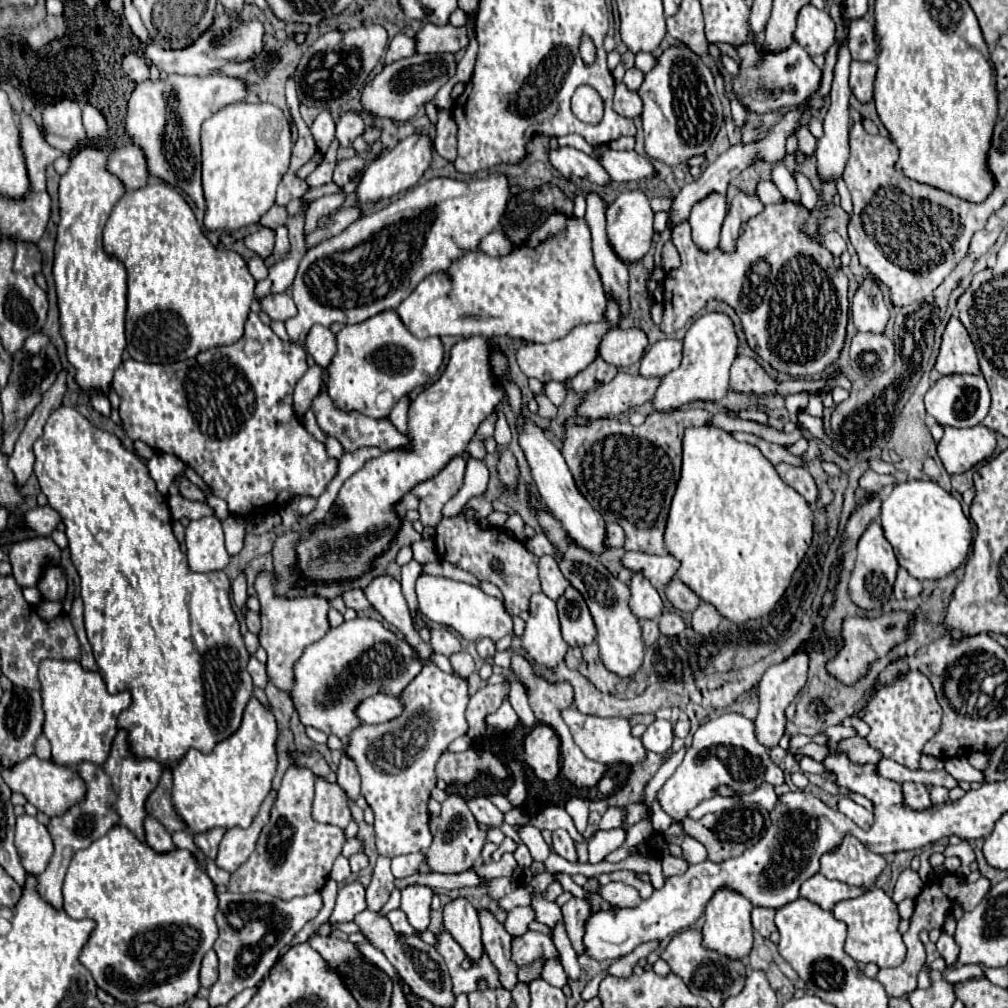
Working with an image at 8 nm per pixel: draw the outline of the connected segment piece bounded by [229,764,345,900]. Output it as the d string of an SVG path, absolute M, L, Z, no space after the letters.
M295 764L287 768L277 792L277 802L271 810L271 820L261 830L255 852L231 874L231 892L261 890L275 898L291 900L319 892L325 886L333 862L343 850L345 832L333 824L319 824L311 818L315 780L317 776L309 768L297 768Z

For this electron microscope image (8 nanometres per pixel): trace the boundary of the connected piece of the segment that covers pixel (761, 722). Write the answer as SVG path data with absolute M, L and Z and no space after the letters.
M801 646L791 656L787 656L783 662L773 664L771 668L767 668L767 672L763 674L763 678L761 678L759 686L757 686L757 690L759 690L759 714L755 718L757 740L763 746L775 748L779 738L783 736L783 732L785 732L785 708L789 706L789 702L797 696L797 692L807 682L807 664L809 664L807 648Z

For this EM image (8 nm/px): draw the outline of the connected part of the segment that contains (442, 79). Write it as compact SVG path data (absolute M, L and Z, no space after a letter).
M451 52L439 54L413 54L411 58L397 60L383 68L363 90L363 104L365 110L377 114L381 118L391 118L405 122L415 116L417 108L423 106L427 100L433 100L437 90L455 74L457 60Z

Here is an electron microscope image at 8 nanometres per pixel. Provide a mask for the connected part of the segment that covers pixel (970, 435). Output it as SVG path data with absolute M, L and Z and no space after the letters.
M985 426L945 428L937 454L949 474L965 474L975 464L991 458L995 450L995 432Z

